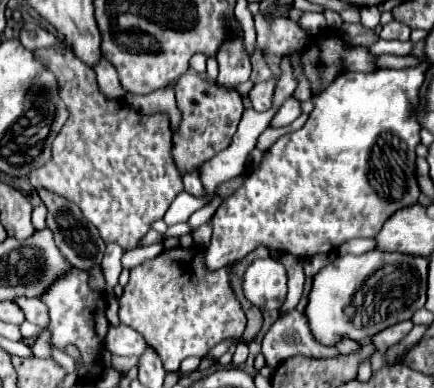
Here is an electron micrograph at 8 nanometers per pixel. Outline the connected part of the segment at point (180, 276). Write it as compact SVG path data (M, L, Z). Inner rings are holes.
M177 246L171 250L163 250L159 256L135 266L131 270L131 278L123 288L123 296L119 298L119 320L127 326L135 328L147 344L159 354L163 360L163 368L167 372L177 372L179 364L187 356L203 358L207 356L221 340L239 338L245 330L245 312L231 290L231 268L223 266L219 270L209 270L205 266L205 248L203 246Z

